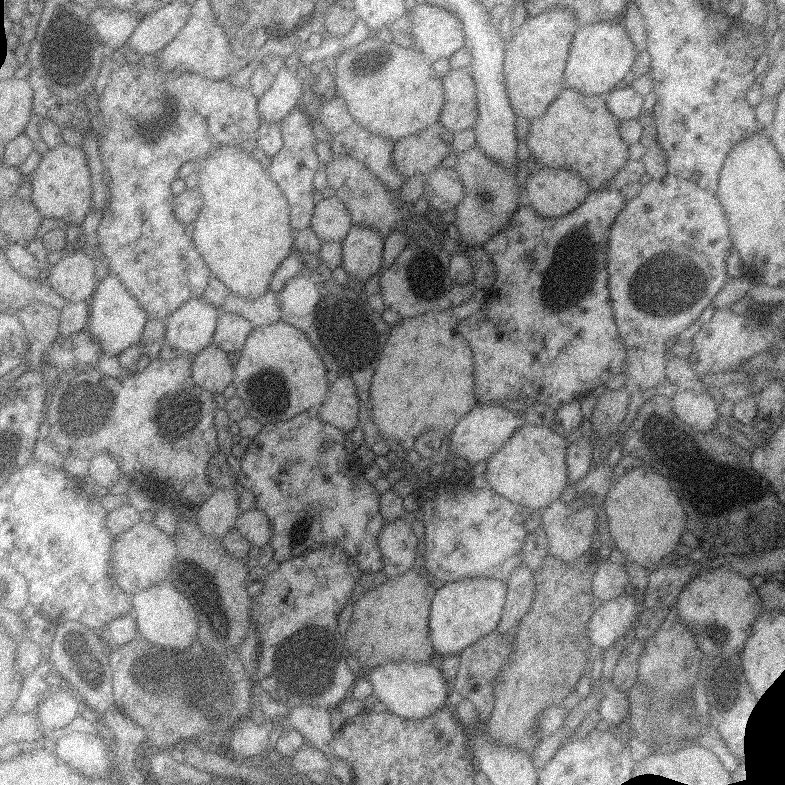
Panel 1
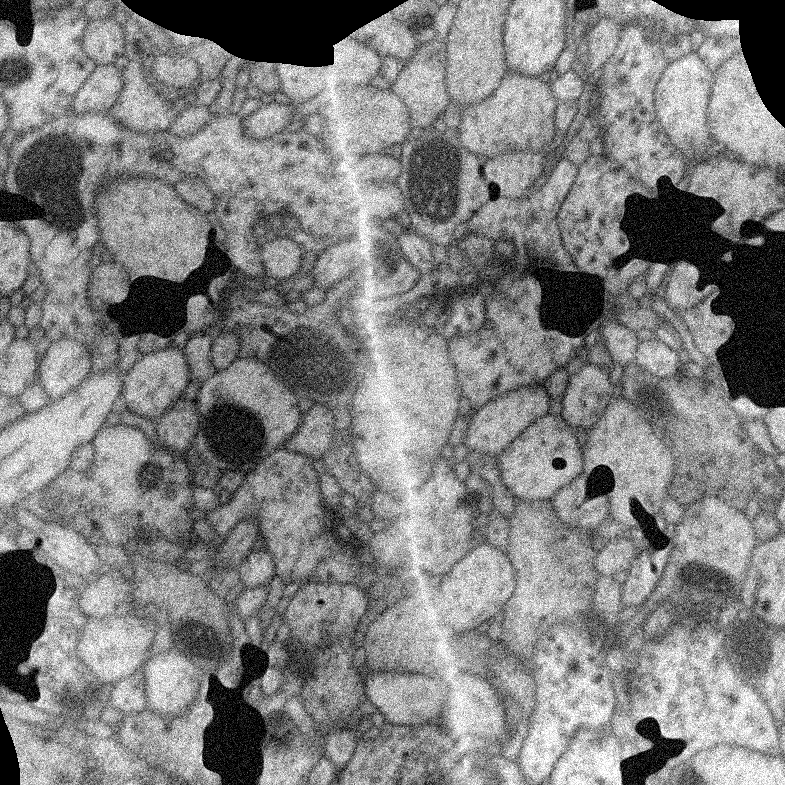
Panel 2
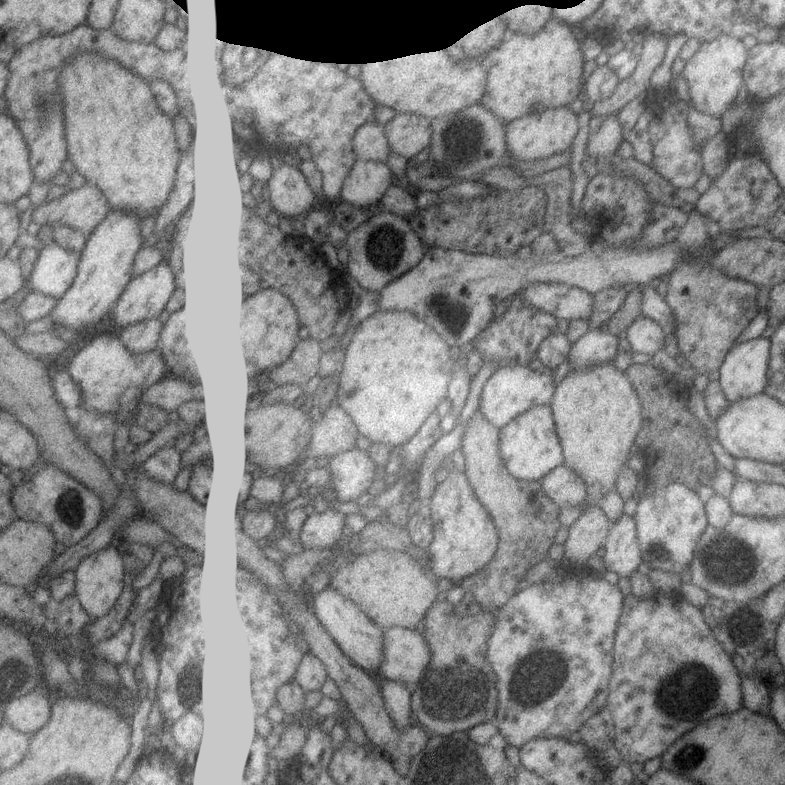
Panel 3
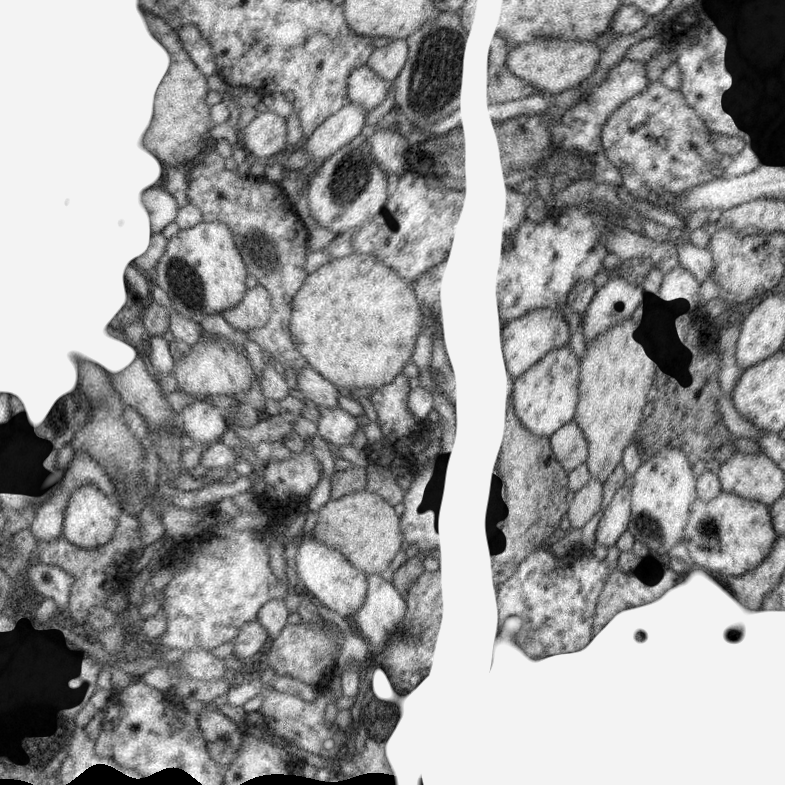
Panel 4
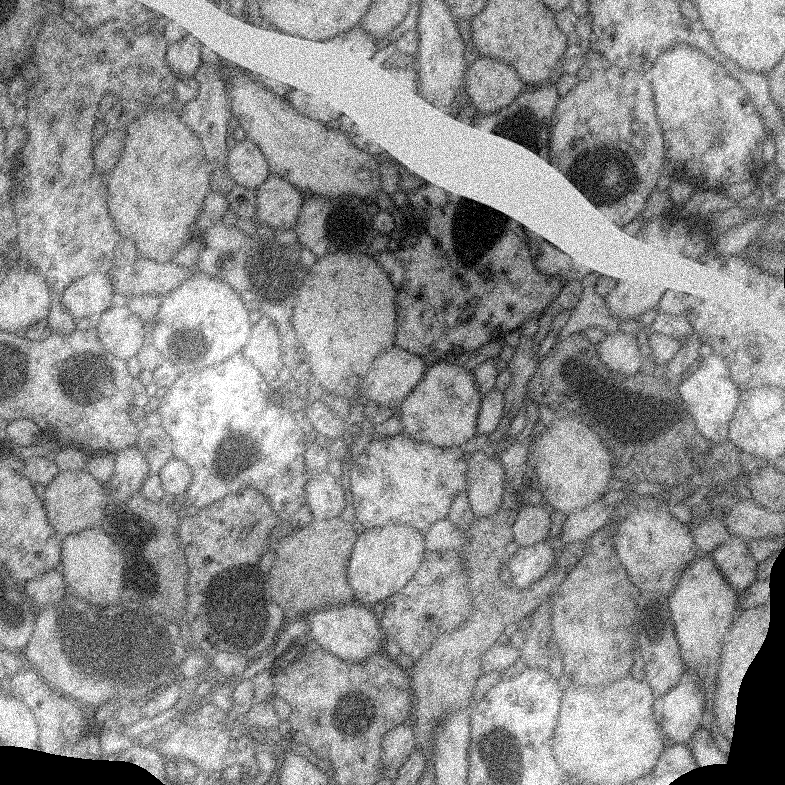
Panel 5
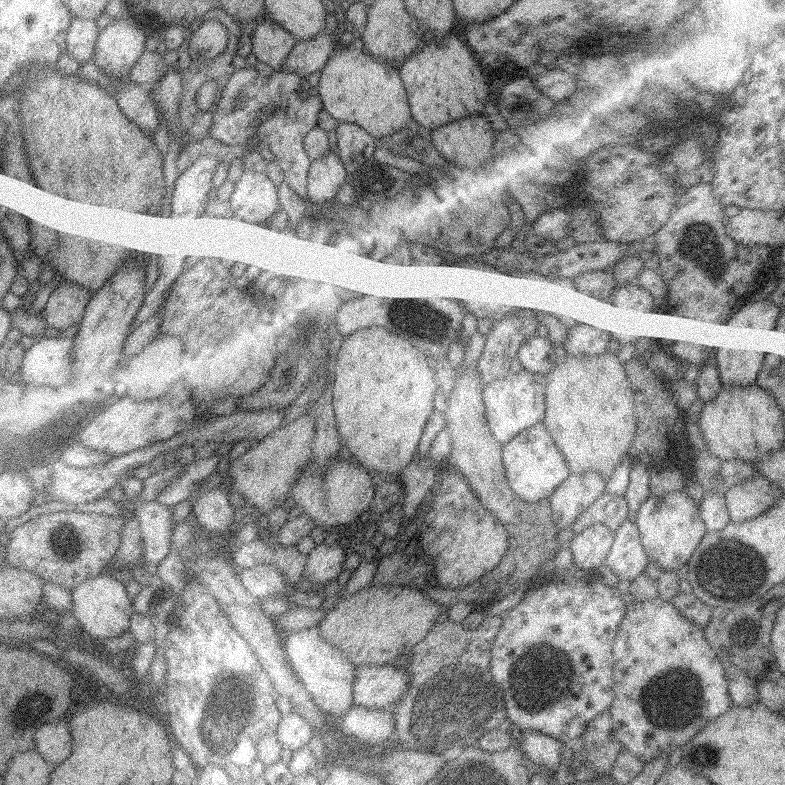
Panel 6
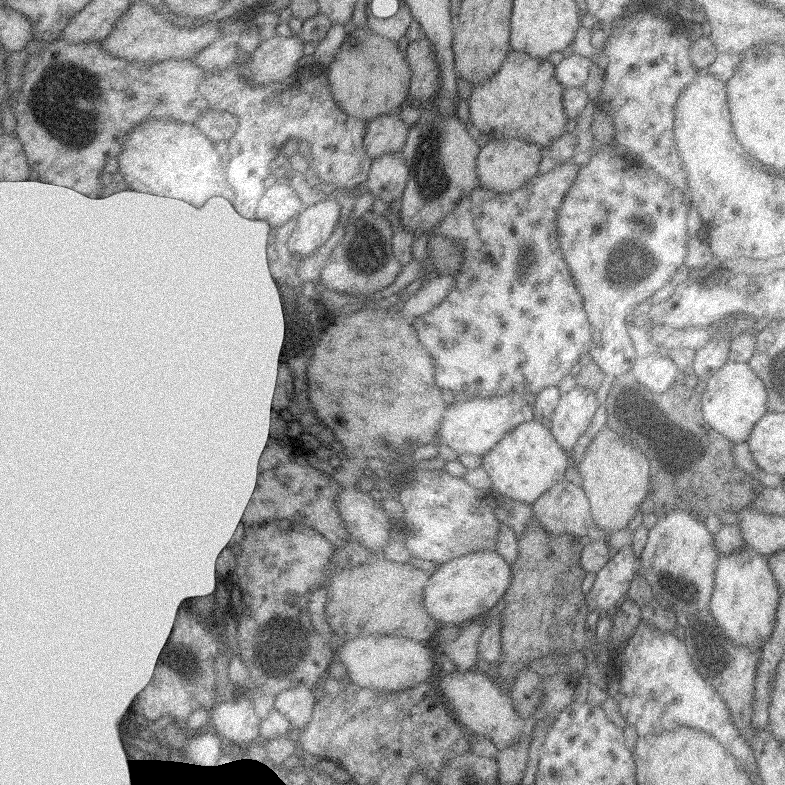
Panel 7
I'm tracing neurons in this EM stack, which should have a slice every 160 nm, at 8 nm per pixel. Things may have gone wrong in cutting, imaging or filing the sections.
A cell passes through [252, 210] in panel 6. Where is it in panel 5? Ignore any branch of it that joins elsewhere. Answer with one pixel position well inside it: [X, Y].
[248, 163]

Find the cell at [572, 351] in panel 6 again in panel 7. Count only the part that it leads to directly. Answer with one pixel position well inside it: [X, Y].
[574, 412]

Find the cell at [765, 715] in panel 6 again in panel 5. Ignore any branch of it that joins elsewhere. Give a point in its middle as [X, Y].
[607, 735]

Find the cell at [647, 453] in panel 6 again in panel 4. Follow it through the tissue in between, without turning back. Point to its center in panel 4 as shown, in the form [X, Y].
[684, 409]

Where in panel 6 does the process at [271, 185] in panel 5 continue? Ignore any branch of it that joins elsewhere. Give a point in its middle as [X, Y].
[326, 176]

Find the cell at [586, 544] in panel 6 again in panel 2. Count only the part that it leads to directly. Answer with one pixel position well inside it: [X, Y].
[617, 554]

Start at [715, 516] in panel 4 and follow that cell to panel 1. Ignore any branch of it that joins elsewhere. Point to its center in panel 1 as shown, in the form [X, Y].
[773, 658]

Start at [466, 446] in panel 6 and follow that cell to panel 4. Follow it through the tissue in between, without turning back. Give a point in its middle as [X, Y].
[536, 495]

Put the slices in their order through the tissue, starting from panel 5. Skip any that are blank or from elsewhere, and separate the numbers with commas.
5, 1, 7, 2, 4, 3, 6

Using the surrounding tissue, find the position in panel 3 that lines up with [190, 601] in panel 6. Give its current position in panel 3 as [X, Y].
[177, 555]

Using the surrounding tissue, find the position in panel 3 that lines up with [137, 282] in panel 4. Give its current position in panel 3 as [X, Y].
[136, 385]

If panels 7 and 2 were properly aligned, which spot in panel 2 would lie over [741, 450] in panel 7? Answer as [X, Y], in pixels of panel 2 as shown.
[777, 442]

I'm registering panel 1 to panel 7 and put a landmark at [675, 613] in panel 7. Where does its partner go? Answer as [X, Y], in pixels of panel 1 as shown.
[691, 644]

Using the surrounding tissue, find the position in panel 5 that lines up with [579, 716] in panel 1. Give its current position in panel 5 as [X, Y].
[501, 648]

